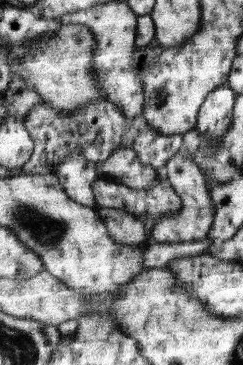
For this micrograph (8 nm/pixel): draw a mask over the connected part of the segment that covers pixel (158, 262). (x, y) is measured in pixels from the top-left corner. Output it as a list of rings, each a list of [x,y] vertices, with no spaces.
[[[207,238],[201,242],[148,244],[140,250],[143,257],[142,267],[146,270],[166,269],[175,258],[205,255],[210,245],[213,245],[212,240]]]

